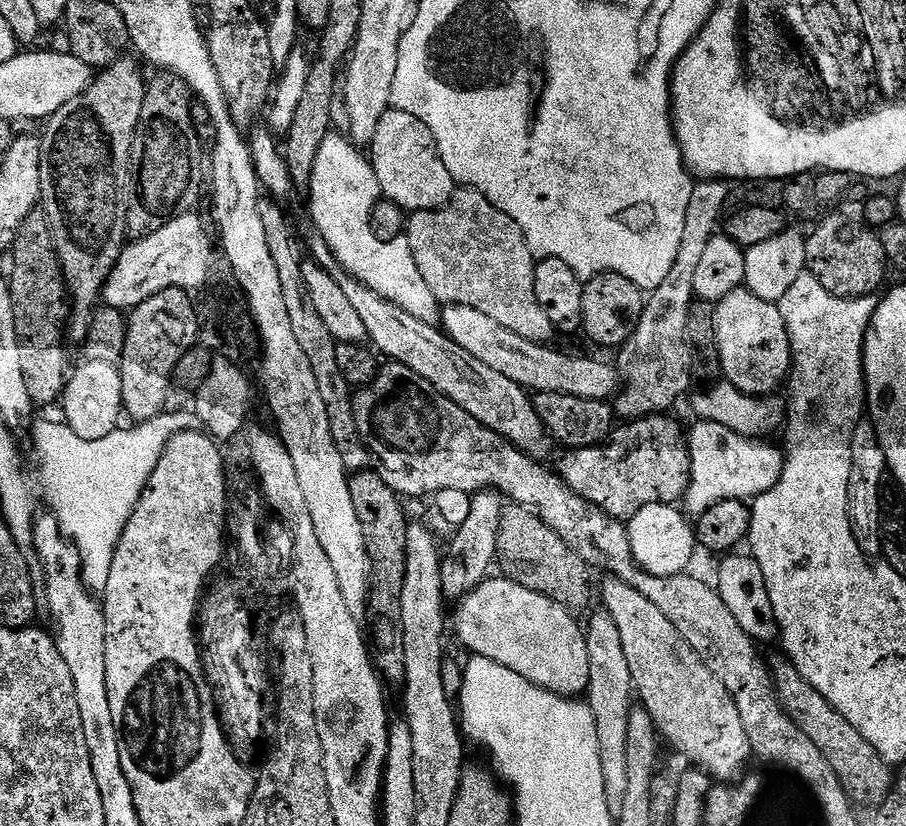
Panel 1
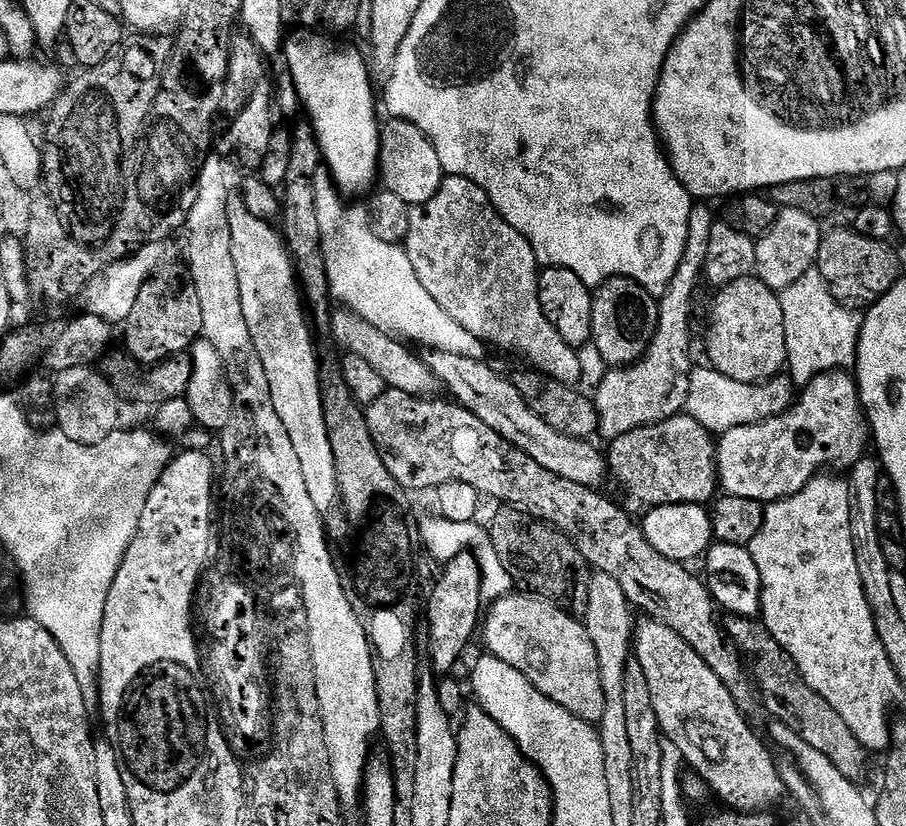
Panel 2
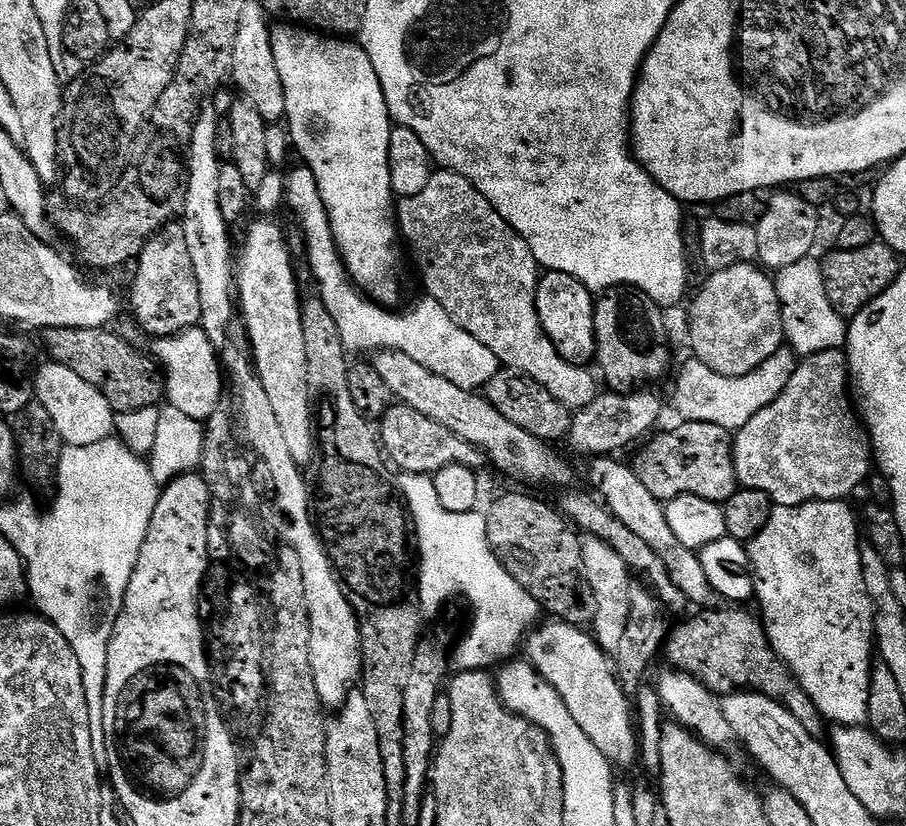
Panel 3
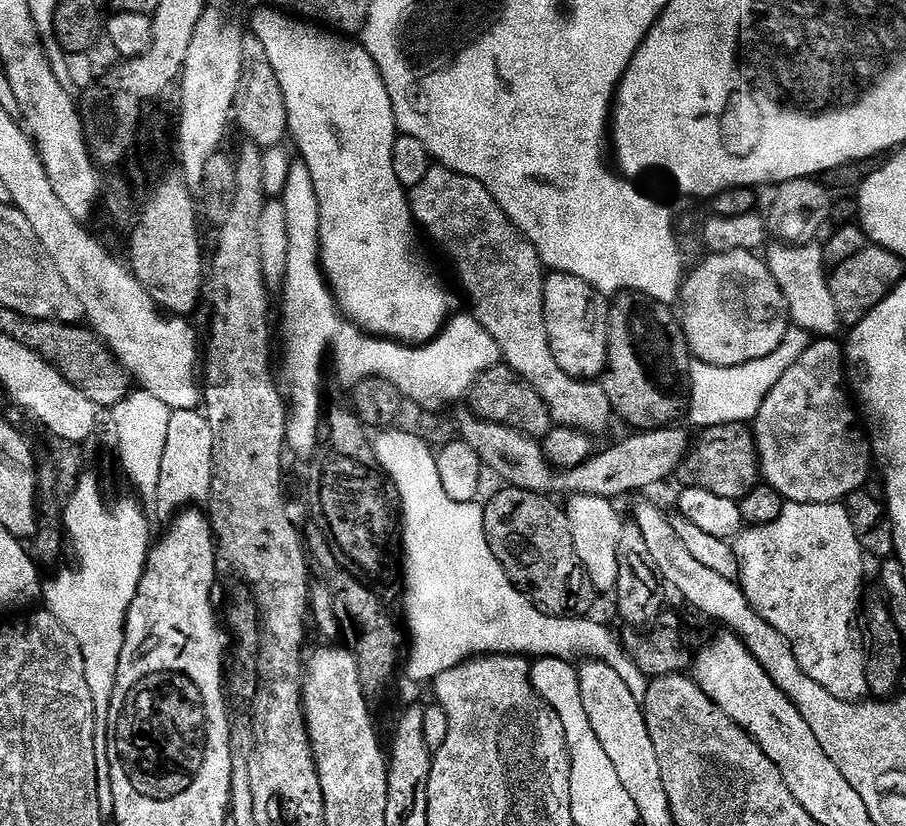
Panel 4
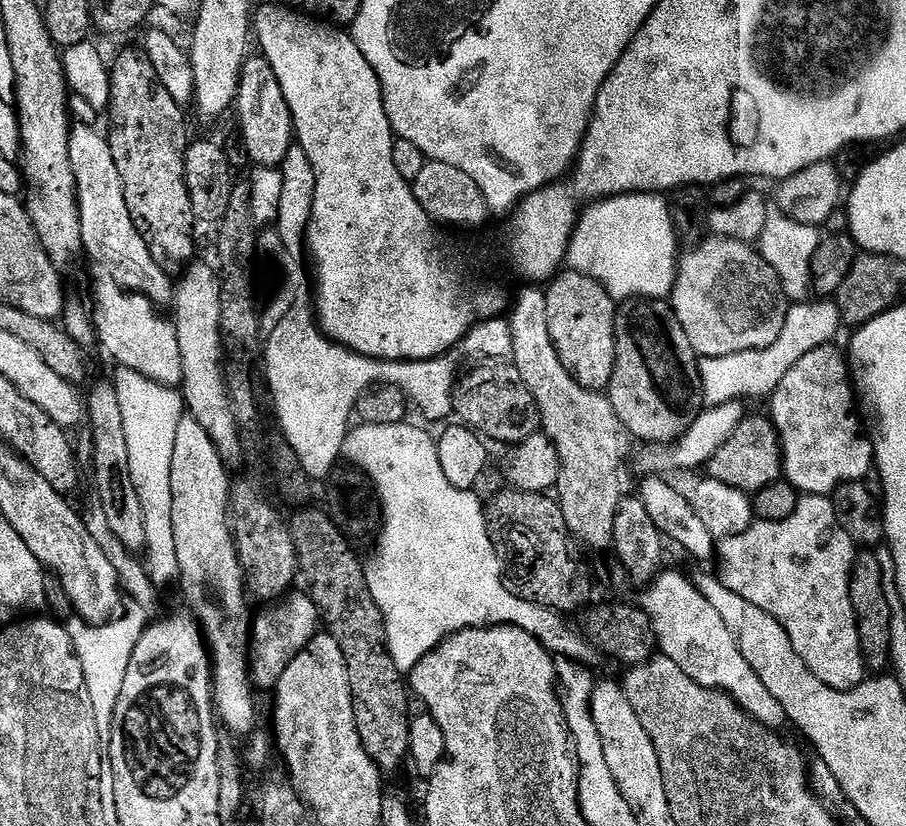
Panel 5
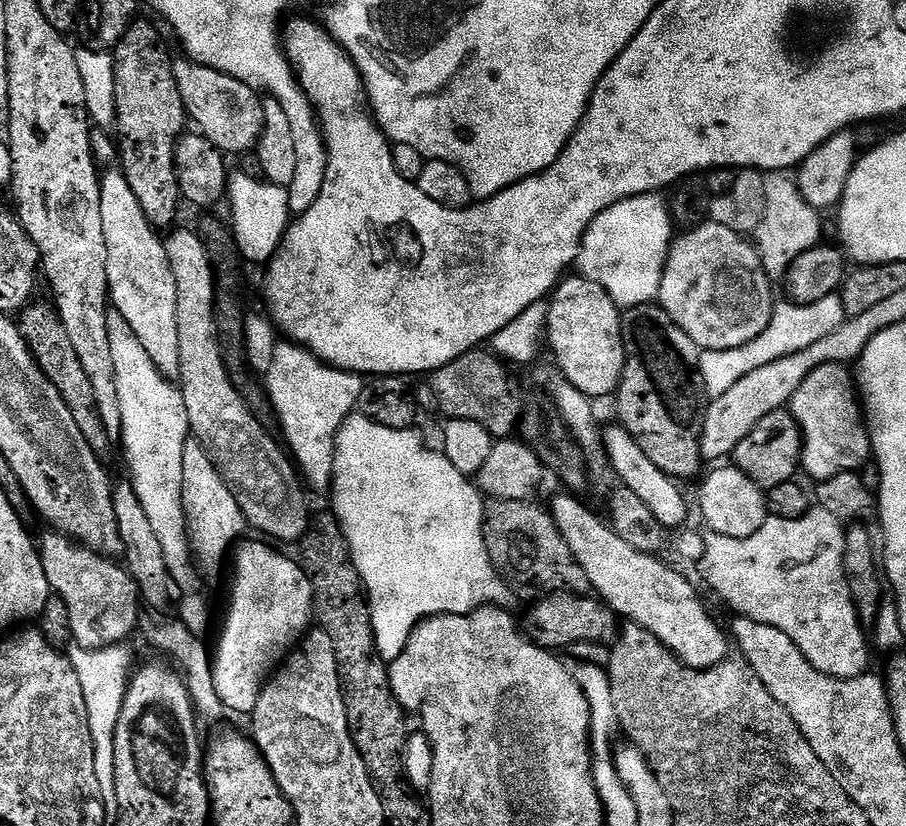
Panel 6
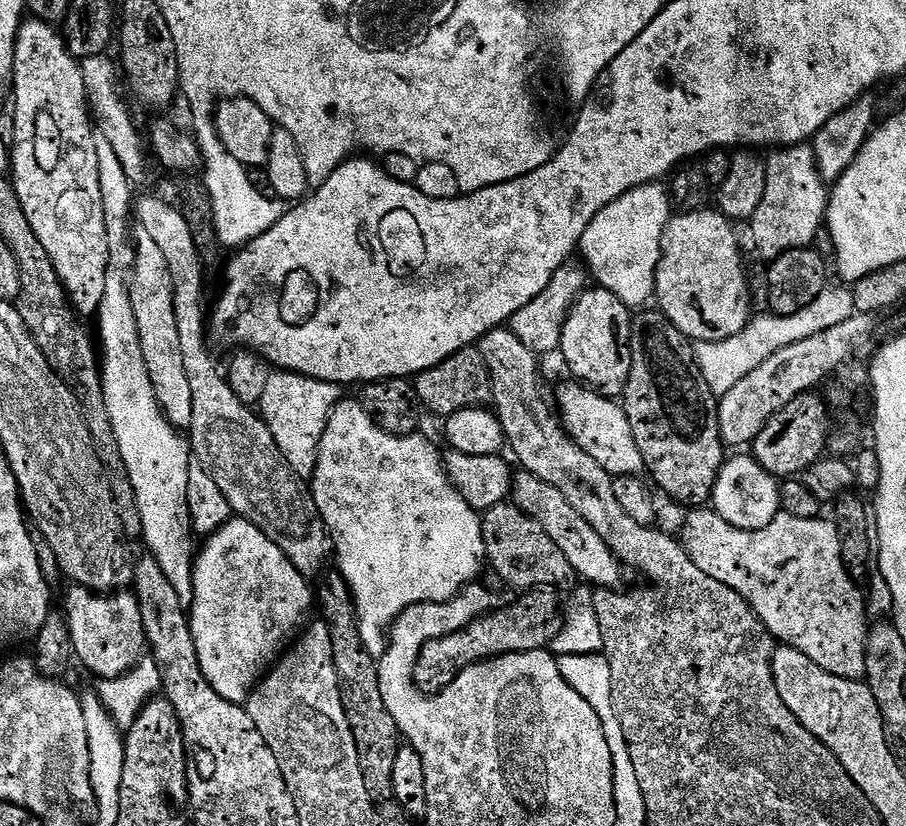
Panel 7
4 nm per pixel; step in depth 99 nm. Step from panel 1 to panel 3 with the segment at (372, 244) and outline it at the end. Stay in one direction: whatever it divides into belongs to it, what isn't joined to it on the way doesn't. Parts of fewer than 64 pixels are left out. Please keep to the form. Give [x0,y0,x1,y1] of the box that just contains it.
[286,166,501,391]

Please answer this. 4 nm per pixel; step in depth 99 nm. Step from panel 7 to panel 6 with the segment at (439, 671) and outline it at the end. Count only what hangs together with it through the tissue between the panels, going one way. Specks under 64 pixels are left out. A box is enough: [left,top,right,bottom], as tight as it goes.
[526,592,622,650]

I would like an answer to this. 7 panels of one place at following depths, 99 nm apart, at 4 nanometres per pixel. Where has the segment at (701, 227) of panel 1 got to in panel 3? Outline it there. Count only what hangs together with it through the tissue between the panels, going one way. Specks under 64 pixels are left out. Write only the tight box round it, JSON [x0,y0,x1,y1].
[566,390,664,458]

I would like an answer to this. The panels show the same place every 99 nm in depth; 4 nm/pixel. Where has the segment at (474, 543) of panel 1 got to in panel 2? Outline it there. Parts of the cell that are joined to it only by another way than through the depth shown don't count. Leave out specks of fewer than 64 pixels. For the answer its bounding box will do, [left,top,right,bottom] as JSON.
[428,554,485,674]

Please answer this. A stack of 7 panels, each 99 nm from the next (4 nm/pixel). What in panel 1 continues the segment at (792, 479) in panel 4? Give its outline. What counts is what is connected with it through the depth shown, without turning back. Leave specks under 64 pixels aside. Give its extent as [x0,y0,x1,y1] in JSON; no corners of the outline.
[682,420,785,517]

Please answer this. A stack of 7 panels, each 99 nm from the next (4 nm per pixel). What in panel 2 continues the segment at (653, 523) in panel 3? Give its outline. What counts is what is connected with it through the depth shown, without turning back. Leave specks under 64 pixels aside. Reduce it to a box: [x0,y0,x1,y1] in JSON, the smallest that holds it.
[427,351,606,489]

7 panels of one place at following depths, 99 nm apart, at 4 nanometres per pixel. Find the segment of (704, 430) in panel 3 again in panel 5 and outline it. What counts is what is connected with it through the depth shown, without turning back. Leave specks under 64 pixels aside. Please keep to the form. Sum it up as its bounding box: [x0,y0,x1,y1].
[706,415,782,494]

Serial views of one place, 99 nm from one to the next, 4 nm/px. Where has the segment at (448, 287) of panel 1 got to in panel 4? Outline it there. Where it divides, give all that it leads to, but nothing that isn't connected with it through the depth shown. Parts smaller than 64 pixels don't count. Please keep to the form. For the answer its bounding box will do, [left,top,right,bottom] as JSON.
[408,166,614,428]

